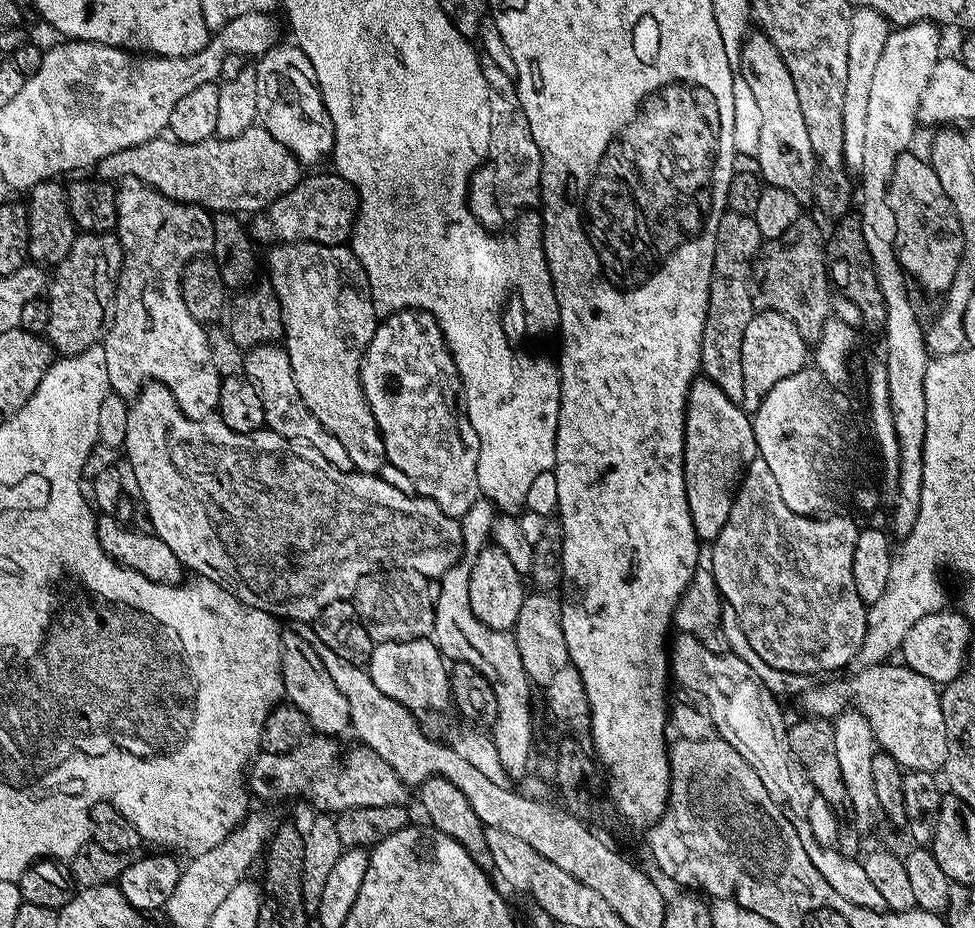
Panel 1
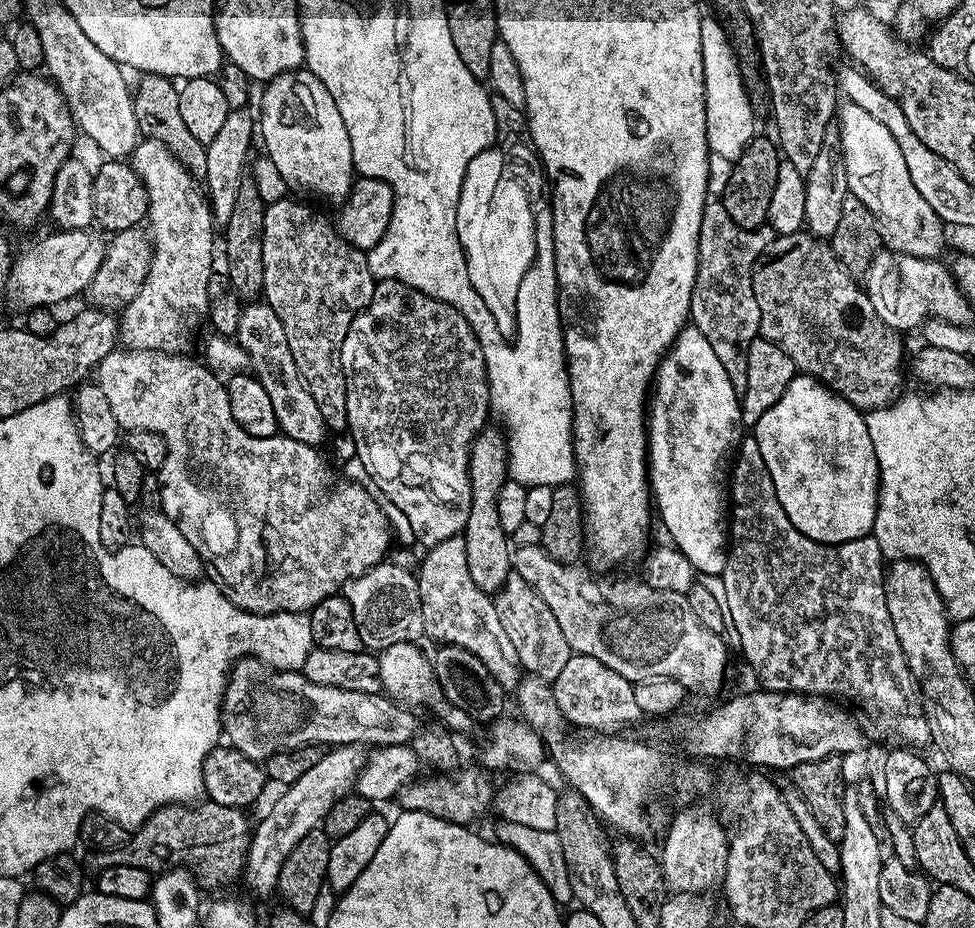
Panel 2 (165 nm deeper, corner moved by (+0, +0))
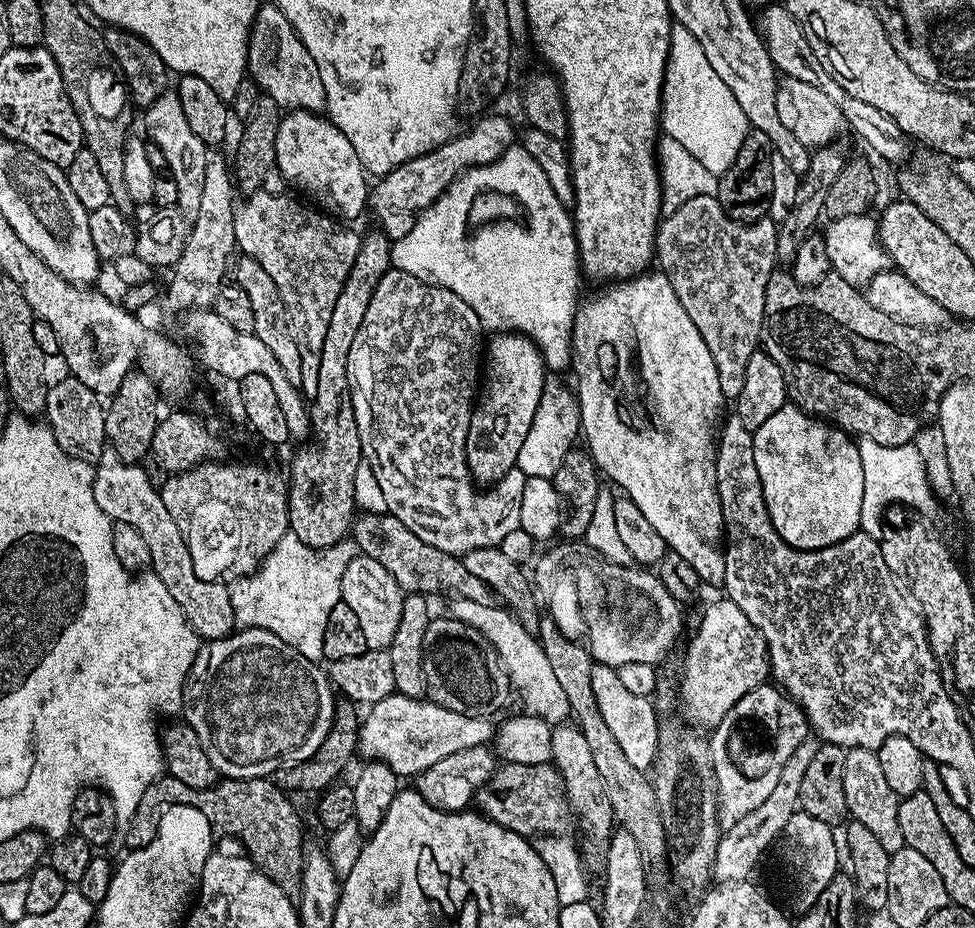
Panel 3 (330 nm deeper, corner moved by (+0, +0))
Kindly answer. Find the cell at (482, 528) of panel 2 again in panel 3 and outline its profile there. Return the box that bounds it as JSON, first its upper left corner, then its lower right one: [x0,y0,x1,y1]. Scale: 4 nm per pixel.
[466,332,546,486]

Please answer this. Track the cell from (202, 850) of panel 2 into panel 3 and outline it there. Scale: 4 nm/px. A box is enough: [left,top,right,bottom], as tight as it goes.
[127,775,304,893]

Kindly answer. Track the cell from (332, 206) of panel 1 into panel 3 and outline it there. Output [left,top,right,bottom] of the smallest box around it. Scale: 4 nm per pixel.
[368,114,513,240]

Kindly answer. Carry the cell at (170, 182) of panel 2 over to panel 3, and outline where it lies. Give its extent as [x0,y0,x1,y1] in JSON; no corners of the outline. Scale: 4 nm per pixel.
[142,91,210,214]

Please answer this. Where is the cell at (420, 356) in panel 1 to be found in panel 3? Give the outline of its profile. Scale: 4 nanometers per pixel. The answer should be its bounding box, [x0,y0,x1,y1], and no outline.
[348,268,518,558]

